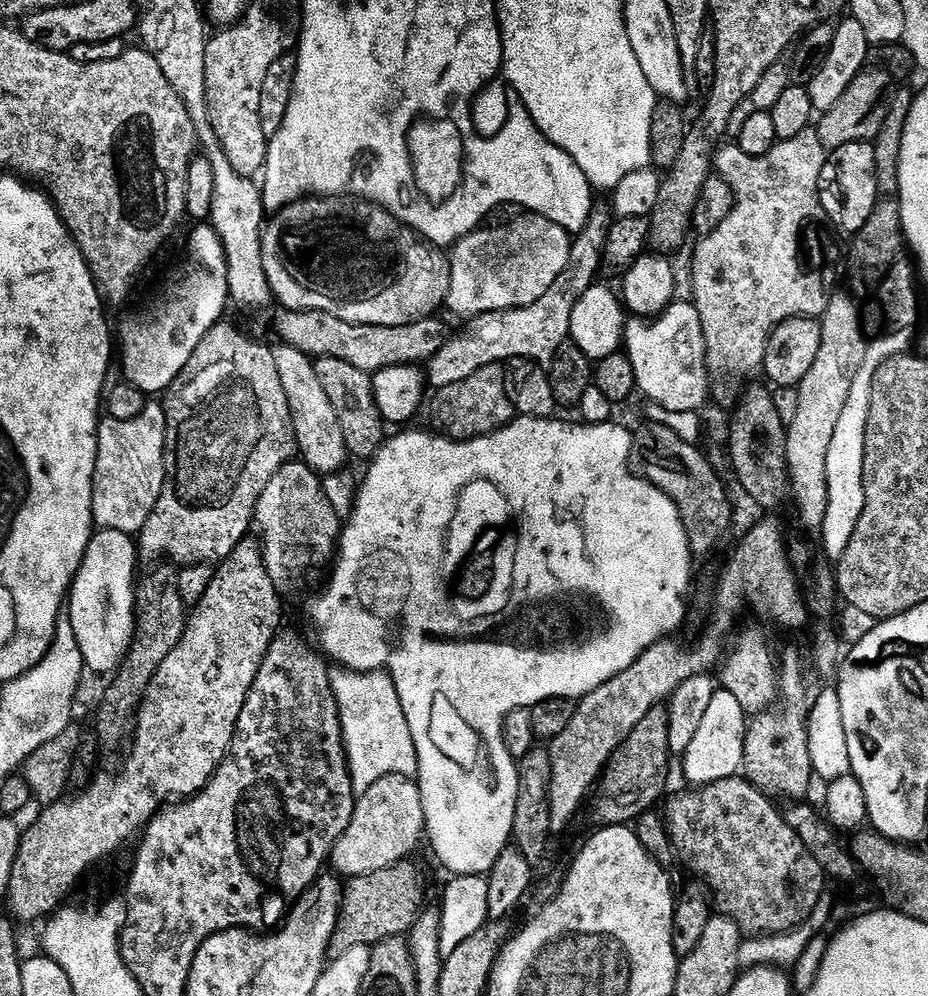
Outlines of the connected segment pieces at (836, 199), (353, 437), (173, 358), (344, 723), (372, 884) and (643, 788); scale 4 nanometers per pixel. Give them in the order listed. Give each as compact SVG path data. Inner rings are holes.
M863 140L862 142L850 142L841 148L831 149L830 155L825 159L824 169L820 175L820 194L824 205L825 213L847 234L854 234L866 226L866 218L874 214L874 206L881 199L878 190L878 178L874 170L874 146L871 142Z
M322 356L316 360L318 379L326 389L326 394L338 414L338 422L342 426L342 434L346 438L346 446L353 457L376 455L386 439L386 421L380 416L376 399L372 393L372 376L358 370L358 366L350 366L338 358Z
M200 224L188 236L188 257L173 274L153 308L136 312L120 324L118 356L124 359L123 379L145 394L163 393L182 374L198 350L198 342L218 322L216 304L226 300L225 248L210 224Z
M336 666L331 669L332 689L340 711L340 725L344 731L344 751L348 753L348 768L352 772L352 790L357 797L366 794L374 782L387 776L415 777L420 770L414 738L410 734L410 722L402 710L398 690L387 671L360 671L347 666Z
M411 859L399 860L394 866L386 866L386 870L353 876L343 885L340 917L336 919L336 929L328 946L329 957L346 954L346 950L354 946L375 946L386 938L411 933L426 907L424 884L412 863Z
M667 707L652 708L650 714L646 714L646 718L638 722L638 726L634 726L634 730L622 741L604 767L598 787L590 800L592 820L596 826L628 826L637 821L644 812L651 812L657 807L656 799L663 794L664 787L668 784L669 742Z

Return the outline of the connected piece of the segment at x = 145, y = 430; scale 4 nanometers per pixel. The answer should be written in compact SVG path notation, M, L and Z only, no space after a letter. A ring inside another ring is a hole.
M150 402L138 418L119 420L105 415L96 425L96 465L92 479L92 518L97 529L143 533L162 494L164 443L168 419L163 403Z

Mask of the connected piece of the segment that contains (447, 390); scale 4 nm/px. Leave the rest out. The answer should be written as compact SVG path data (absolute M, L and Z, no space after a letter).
M500 364L482 366L482 370L470 374L470 378L466 378L462 382L454 382L450 386L439 389L435 395L436 401L432 404L432 420L440 427L437 429L450 440L473 440L479 436L488 436L492 432L498 431L499 428L505 428L507 424L512 423L517 415L510 398L506 394L504 369Z

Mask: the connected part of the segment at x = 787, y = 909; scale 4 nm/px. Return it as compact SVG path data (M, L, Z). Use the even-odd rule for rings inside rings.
M743 778L719 780L688 791L692 792L684 792L668 804L666 823L672 847L679 859L684 859L701 876L699 879L710 892L712 887L711 895L714 900L716 895L715 903L724 907L721 908L723 915L735 920L741 933L752 938L777 936L805 924L826 890L826 874L818 862L814 862L802 838L798 838L798 834L785 822L784 812L776 809L769 797Z

